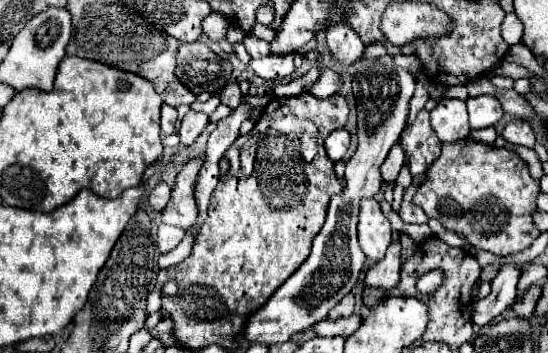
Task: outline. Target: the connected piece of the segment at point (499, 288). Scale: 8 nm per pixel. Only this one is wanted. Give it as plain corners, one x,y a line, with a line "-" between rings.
508,262
500,266
498,276
492,280
492,292
488,298
478,300
474,320
478,326
484,326
492,322
496,316
500,316
506,308
510,308
516,300
516,284
522,274
522,264

